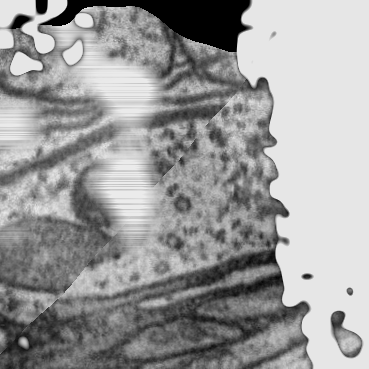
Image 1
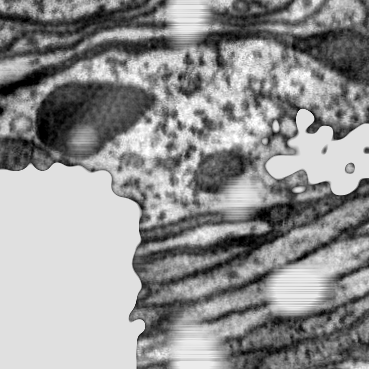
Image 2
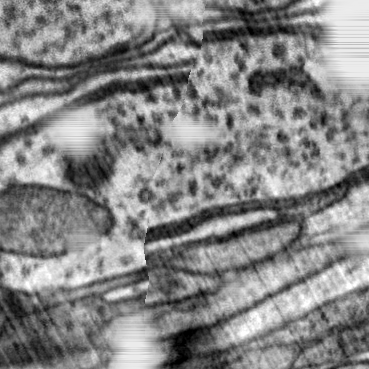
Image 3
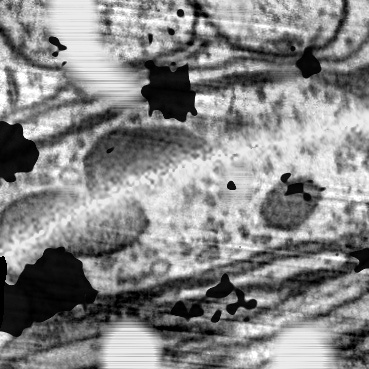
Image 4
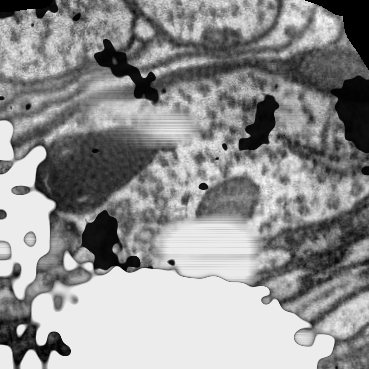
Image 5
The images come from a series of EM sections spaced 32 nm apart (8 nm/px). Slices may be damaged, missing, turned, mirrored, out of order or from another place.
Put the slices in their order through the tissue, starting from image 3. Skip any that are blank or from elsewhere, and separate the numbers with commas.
3, 1, 2, 4, 5

